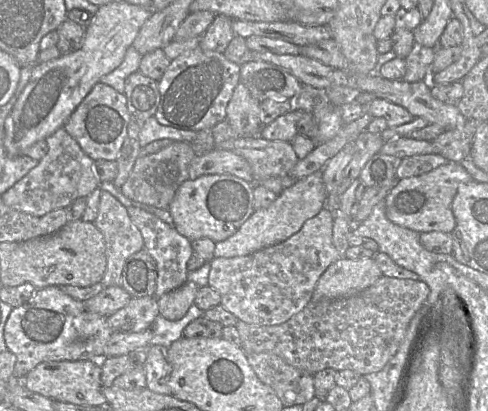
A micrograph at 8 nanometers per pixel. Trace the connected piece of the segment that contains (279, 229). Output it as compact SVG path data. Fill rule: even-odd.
M322 171L297 180L294 185L283 190L269 207L255 210L234 234L215 243L214 257L245 256L287 240L326 206L326 200Z

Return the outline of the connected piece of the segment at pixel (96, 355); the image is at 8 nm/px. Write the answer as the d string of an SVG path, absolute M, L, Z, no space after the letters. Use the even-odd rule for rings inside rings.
M59 286L37 289L25 303L13 307L5 324L6 346L17 358L14 379L23 380L41 362L101 360L112 333L107 317L88 311L83 301L72 298Z

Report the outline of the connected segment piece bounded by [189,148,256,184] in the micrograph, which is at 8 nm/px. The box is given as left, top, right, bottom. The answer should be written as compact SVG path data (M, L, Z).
M214 148L205 154L195 155L189 166L189 179L208 174L231 174L256 184L247 160L229 150Z

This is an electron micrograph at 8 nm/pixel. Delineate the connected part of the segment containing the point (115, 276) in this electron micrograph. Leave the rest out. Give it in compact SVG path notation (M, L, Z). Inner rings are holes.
M103 190L100 195L98 215L93 223L103 234L105 243L106 271L101 283L104 287L120 286L121 273L126 260L144 248L142 234L132 222L127 208L106 190Z

